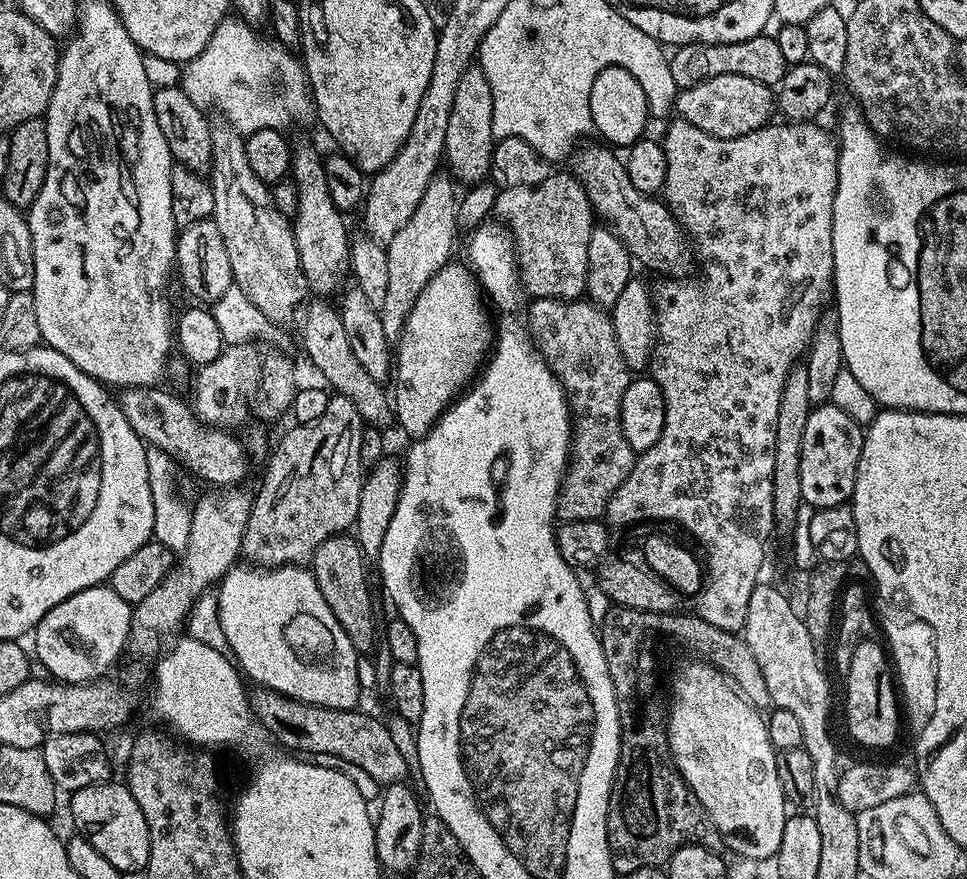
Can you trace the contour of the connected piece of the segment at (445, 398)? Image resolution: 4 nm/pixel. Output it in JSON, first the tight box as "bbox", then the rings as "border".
{"bbox":[392,263,494,439],"border":[[[456,263],[445,264],[427,283],[396,342],[394,374],[399,381],[395,392],[392,392],[394,418],[411,439],[425,436],[445,409],[473,381],[494,340],[492,322],[489,322],[484,308],[485,301],[479,281],[465,263]]]}

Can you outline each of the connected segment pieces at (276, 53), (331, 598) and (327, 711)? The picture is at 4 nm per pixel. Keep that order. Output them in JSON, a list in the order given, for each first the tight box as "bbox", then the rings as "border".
[{"bbox":[180,17,314,136],"border":[[[225,17],[224,20],[218,25],[218,27],[215,28],[214,34],[211,35],[210,40],[203,48],[202,54],[196,56],[195,59],[189,61],[183,67],[181,73],[180,87],[186,94],[189,95],[190,100],[194,102],[196,106],[205,110],[211,110],[211,108],[214,108],[218,113],[224,115],[221,117],[223,117],[223,119],[229,125],[231,125],[233,129],[243,135],[247,136],[250,133],[257,133],[258,130],[264,129],[278,129],[284,132],[288,130],[288,127],[300,124],[306,121],[309,117],[313,117],[314,105],[312,102],[310,89],[308,87],[307,73],[304,70],[304,66],[301,62],[301,59],[295,53],[292,53],[291,49],[288,49],[287,47],[285,47],[284,44],[280,44],[275,40],[269,42],[269,44],[267,45],[266,43],[262,42],[258,37],[256,37],[254,32],[255,29],[251,27],[251,25],[248,25],[237,17]]]},{"bbox":[310,534,377,653],"border":[[[341,534],[326,538],[322,546],[313,554],[310,561],[312,577],[318,582],[318,590],[322,590],[322,598],[326,598],[326,606],[334,610],[334,618],[338,618],[338,626],[346,630],[346,638],[356,647],[357,653],[371,653],[377,647],[376,640],[376,608],[372,605],[372,592],[368,589],[368,568],[366,557],[355,535]]]},{"bbox":[249,688,410,786],"border":[[[256,688],[249,695],[252,712],[256,720],[280,746],[296,754],[307,754],[323,758],[340,757],[365,770],[377,784],[387,786],[401,783],[410,768],[410,760],[404,757],[400,744],[395,740],[387,726],[361,710],[334,710],[330,707],[318,707],[304,704],[289,696],[280,695],[268,689]]]}]

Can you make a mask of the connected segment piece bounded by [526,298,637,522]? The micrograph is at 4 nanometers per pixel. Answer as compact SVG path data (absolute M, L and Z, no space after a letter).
M535 298L531 303L526 315L528 334L540 357L560 379L572 414L568 469L564 471L556 510L564 522L598 520L636 462L637 453L622 434L622 394L626 394L626 386L634 376L628 371L622 350L618 350L612 317L605 309L587 298Z

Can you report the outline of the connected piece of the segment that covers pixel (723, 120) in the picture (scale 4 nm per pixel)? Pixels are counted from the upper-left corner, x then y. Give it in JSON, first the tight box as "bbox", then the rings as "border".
{"bbox":[674,74,774,138],"border":[[[718,74],[718,78],[710,78],[706,82],[698,82],[698,86],[679,89],[676,93],[674,112],[677,117],[694,126],[698,130],[706,130],[714,138],[738,138],[764,127],[774,116],[774,92],[771,87],[754,78],[746,78],[742,74]]]}

